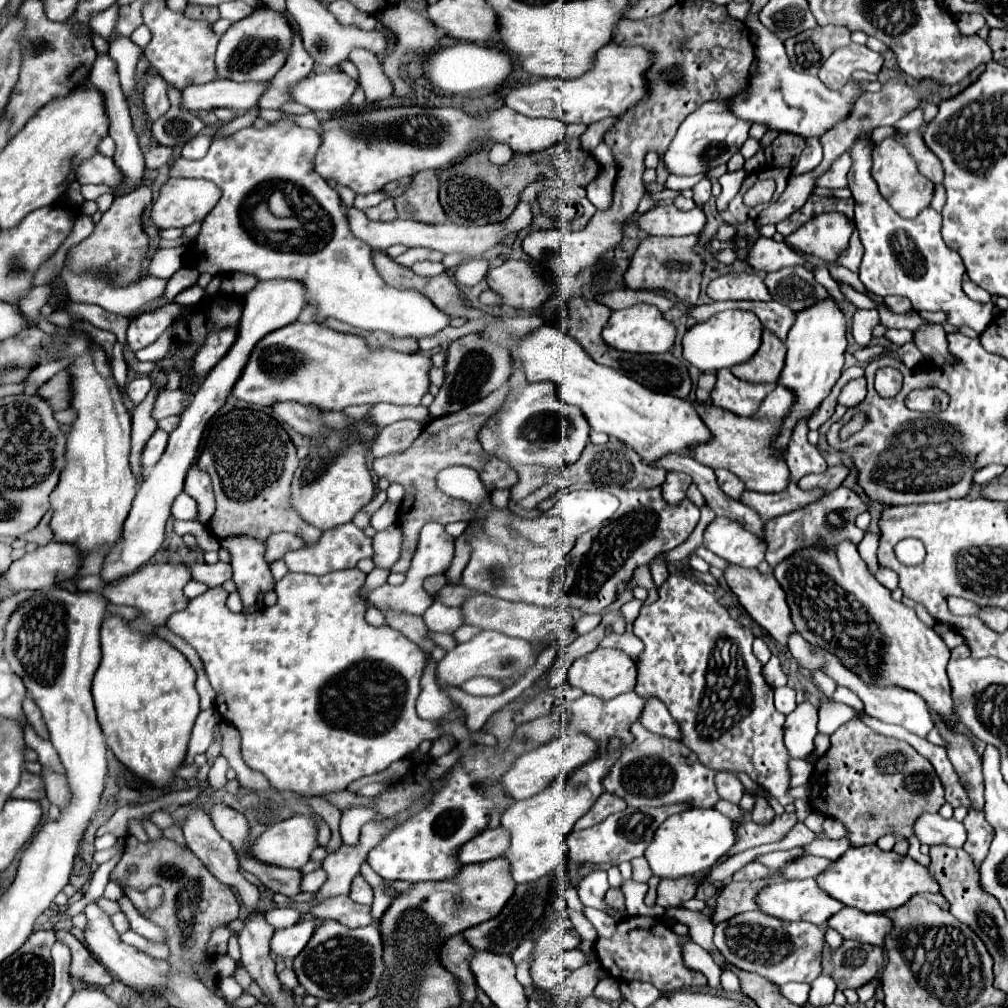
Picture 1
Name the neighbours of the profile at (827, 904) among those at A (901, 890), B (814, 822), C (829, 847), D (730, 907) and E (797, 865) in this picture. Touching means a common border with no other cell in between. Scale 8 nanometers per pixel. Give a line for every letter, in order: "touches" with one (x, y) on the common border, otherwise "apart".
A: touches (827, 893)
B: apart
C: apart
D: touches (756, 894)
E: touches (797, 879)

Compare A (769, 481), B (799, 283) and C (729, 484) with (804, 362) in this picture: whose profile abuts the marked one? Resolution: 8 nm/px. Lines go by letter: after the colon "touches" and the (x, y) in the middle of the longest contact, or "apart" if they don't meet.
A: touches (783, 418)
B: touches (813, 304)
C: apart

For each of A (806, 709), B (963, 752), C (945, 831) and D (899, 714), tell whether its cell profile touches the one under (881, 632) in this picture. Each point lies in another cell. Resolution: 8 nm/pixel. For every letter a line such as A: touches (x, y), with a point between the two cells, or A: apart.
A: apart
B: touches (946, 726)
C: apart
D: touches (880, 686)

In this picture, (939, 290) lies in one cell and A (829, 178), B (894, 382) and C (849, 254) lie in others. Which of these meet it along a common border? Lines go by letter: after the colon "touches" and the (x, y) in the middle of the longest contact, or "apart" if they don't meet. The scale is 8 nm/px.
A: touches (850, 168)
B: apart
C: touches (862, 249)

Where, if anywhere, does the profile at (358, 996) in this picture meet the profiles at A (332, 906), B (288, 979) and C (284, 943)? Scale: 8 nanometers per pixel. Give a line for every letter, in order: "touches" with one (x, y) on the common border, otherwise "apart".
A: touches (344, 924)
B: touches (295, 975)
C: touches (307, 941)

